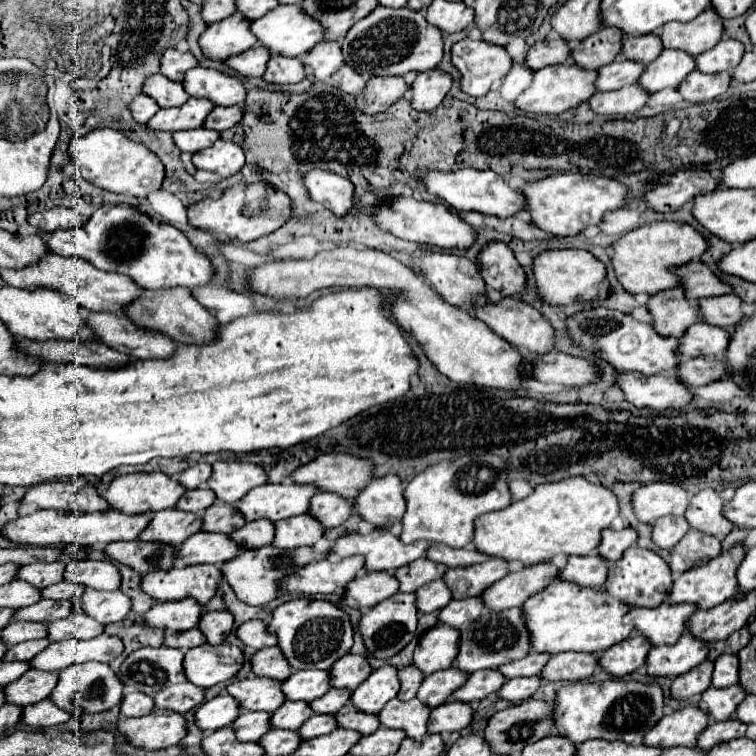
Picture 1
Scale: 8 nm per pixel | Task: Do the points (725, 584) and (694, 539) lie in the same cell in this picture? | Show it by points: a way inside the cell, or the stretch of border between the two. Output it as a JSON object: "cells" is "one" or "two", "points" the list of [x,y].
{"cells":"two","points":[[675,577],[685,573],[686,570],[691,570],[693,567],[702,566],[702,564],[709,562],[722,552]]}

